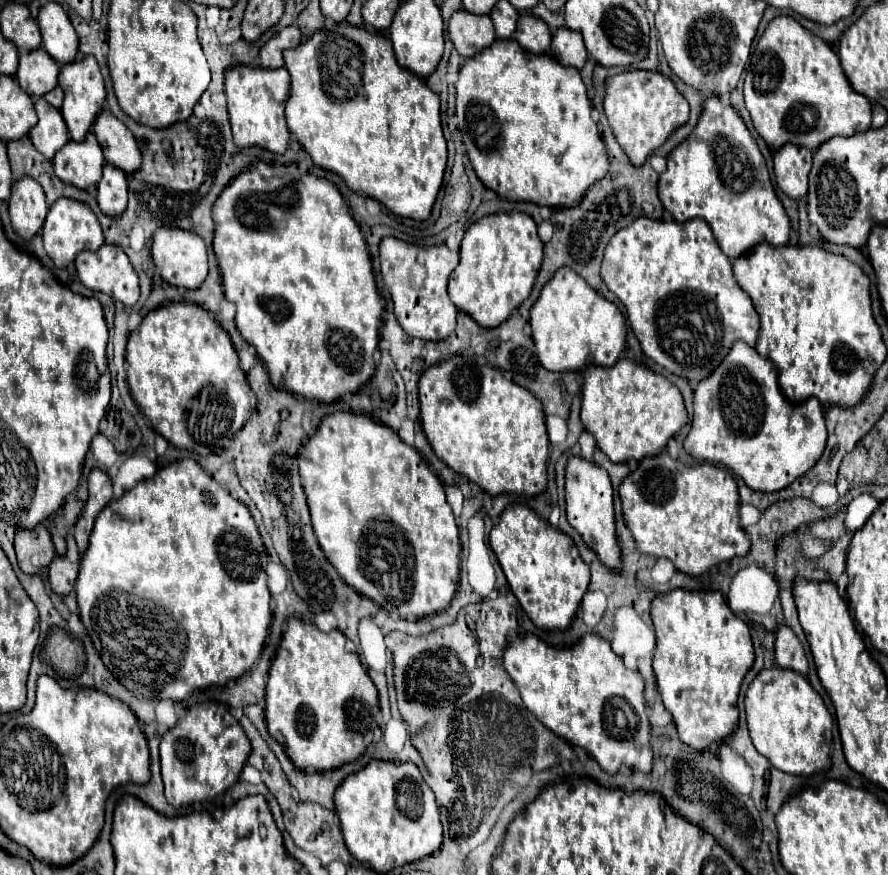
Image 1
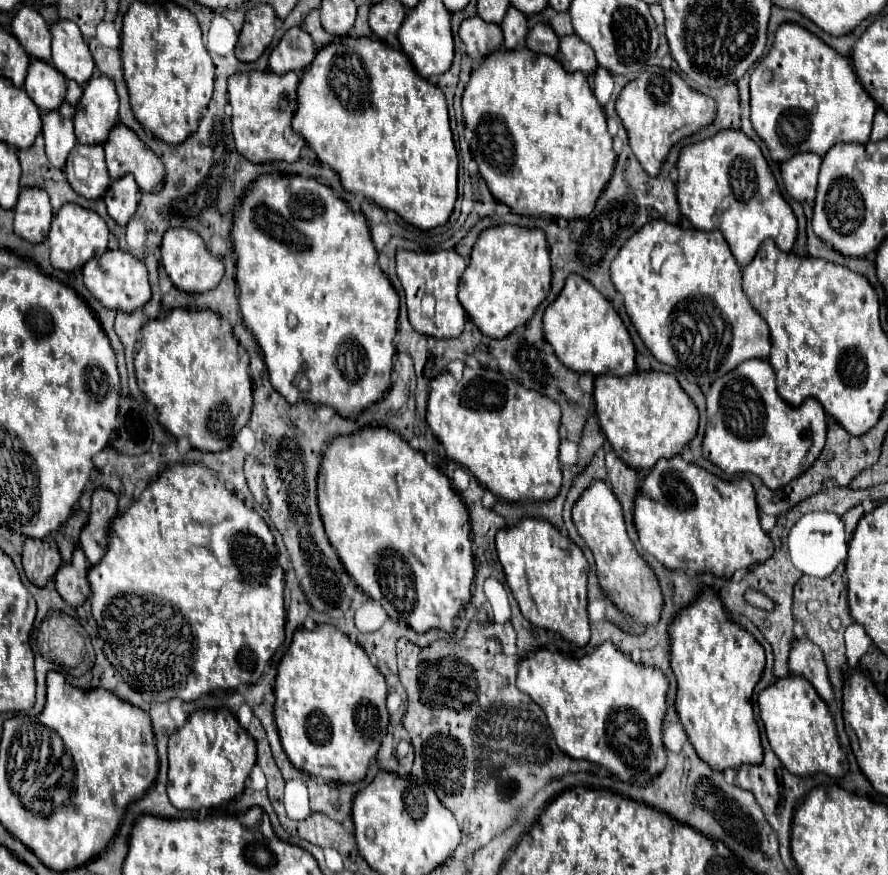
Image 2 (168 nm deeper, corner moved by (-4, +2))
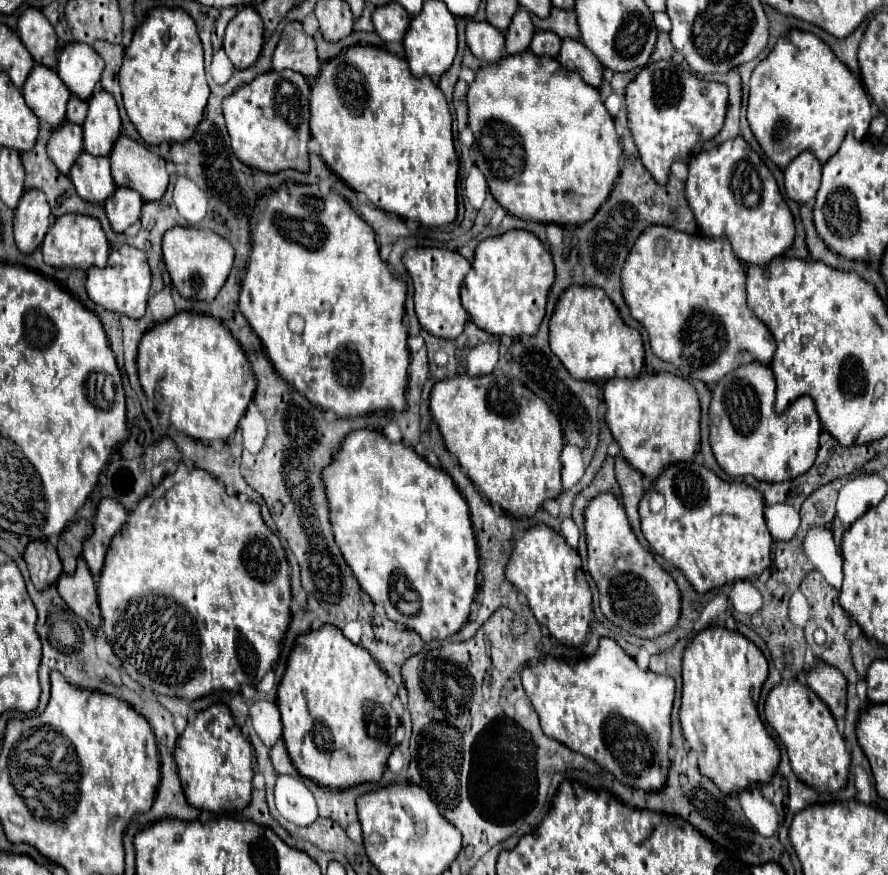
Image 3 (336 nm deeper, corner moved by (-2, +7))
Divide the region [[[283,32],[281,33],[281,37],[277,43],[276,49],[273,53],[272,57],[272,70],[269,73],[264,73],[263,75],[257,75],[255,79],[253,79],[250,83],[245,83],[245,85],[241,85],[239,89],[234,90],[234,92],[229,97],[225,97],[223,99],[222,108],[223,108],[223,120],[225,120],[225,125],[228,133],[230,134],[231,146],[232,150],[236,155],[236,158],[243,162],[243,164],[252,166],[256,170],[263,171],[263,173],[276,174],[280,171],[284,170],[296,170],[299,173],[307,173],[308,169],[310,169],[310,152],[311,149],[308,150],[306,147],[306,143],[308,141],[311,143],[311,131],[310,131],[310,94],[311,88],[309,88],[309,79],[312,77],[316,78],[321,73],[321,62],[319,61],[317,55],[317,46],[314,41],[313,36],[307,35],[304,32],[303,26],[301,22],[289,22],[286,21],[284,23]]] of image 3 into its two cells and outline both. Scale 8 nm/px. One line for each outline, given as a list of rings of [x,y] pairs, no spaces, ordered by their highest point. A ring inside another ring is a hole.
[[[301,22],[284,23],[283,32],[272,57],[272,70],[292,70],[306,77],[316,78],[321,73],[321,62],[313,36],[304,32]]]
[[[270,70],[223,99],[223,120],[230,134],[232,150],[240,162],[263,173],[276,174],[284,170],[307,173],[311,149],[308,150],[306,143],[312,141],[308,82],[296,71]]]

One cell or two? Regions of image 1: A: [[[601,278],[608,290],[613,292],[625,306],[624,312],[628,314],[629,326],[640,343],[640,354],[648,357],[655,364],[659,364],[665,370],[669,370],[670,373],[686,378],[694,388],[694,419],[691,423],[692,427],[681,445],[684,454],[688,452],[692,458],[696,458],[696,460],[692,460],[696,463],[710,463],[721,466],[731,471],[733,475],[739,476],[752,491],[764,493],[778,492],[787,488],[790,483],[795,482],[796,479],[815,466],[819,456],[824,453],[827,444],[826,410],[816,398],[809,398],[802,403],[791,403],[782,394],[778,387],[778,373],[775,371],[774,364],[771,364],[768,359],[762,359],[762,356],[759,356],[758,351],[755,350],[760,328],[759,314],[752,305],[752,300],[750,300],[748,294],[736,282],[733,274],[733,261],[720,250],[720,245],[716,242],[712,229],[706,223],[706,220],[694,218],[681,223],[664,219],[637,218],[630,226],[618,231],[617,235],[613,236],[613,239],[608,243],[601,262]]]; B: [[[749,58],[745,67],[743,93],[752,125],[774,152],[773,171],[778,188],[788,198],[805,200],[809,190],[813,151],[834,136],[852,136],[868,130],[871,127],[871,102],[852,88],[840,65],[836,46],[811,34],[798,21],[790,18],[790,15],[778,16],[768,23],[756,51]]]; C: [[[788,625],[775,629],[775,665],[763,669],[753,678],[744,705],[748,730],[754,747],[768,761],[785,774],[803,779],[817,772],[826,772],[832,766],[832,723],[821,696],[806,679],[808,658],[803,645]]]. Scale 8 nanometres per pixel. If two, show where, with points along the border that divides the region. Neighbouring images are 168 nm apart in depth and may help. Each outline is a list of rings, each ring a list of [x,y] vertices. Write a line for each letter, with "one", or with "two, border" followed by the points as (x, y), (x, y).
A: two, border (754, 347), (742, 340), (738, 340), (713, 371), (694, 388)
B: two, border (812, 151), (805, 146), (786, 143), (774, 152)
C: two, border (775, 665), (797, 671), (805, 677)

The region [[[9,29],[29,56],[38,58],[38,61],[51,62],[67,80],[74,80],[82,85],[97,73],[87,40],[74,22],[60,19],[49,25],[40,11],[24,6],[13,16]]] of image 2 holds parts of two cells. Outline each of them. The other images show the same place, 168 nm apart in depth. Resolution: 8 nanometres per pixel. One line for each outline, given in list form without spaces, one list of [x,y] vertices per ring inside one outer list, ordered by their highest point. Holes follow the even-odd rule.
[[[28,6],[20,8],[9,29],[29,56],[51,62],[51,32],[40,11]]]
[[[60,19],[49,25],[51,32],[51,64],[56,67],[67,80],[74,80],[79,85],[90,80],[94,73],[97,73],[94,59],[90,53],[87,40],[83,38],[82,31],[72,21]]]

